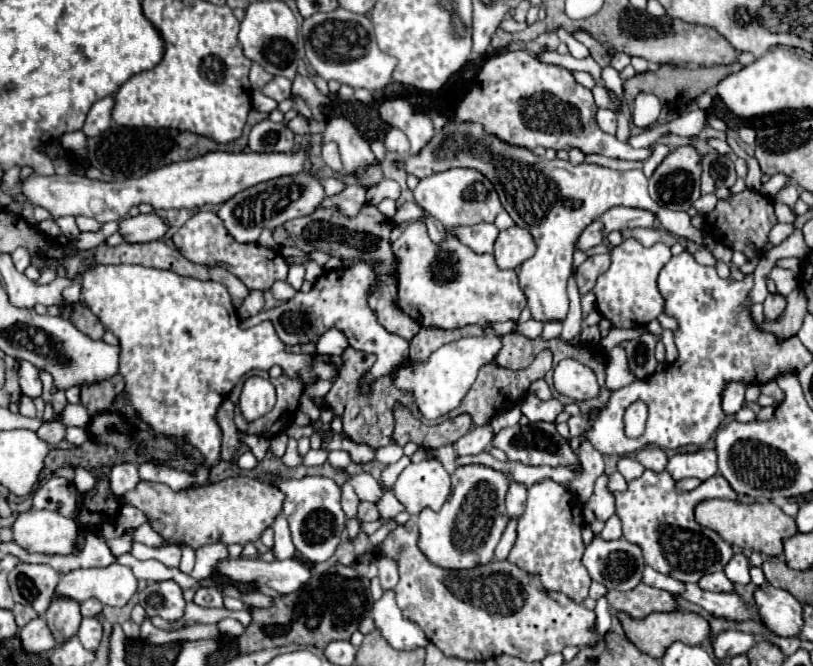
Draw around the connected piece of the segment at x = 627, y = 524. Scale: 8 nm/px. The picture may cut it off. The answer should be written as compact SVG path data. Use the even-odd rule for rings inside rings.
M645 470L639 478L627 482L625 492L613 492L613 496L617 508L615 514L623 524L623 538L641 548L645 564L681 582L699 582L701 574L723 570L733 556L731 544L727 544L725 540L703 538L703 528L693 520L695 504L705 498L727 498L747 504L753 502L753 498L749 496L735 494L729 482L725 482L725 478L721 478L719 474L703 482L695 490L681 494L675 490L675 480L667 470L661 474Z

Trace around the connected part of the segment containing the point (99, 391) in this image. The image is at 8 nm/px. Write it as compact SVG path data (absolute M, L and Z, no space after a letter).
M117 374L109 382L93 386L93 390L81 390L81 404L87 408L89 418L93 418L101 412L109 412L115 396L121 392L123 392L123 378Z

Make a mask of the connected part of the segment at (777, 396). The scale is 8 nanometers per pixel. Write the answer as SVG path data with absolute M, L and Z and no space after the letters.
M775 380L767 384L762 384L759 387L762 394L771 396L774 399L774 401L778 403L780 403L784 398L784 394L782 390L779 388L779 386L777 385Z

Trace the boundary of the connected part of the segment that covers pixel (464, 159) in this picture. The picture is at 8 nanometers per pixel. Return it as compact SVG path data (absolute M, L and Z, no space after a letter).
M449 122L445 124L443 130L439 130L429 146L425 146L425 150L421 150L421 154L417 156L409 156L403 162L403 168L409 174L415 174L417 178L427 178L429 174L441 172L441 170L449 170L455 166L469 166L475 170L481 170L497 188L497 194L501 198L503 208L509 212L509 216L513 218L513 222L525 230L531 232L531 236L537 242L537 252L535 256L531 256L529 260L525 260L519 266L519 284L521 290L527 296L527 308L531 310L531 318L539 320L539 322L563 322L569 310L569 298L567 298L567 280L571 276L571 262L573 262L573 246L575 240L579 238L579 234L585 230L587 224L591 224L593 220L597 220L603 212L607 212L609 208L615 206L629 206L629 208L643 208L653 212L659 222L665 226L665 230L669 230L671 234L689 238L697 244L703 244L707 248L713 248L715 242L711 236L703 238L701 232L691 224L691 218L683 212L671 212L665 208L659 208L659 204L655 200L649 198L647 192L647 176L643 174L643 170L627 170L627 172L619 172L619 170L611 170L611 168L603 168L597 164L579 164L573 166L569 160L553 160L549 162L547 158L535 156L531 150L525 148L517 148L517 146L509 146L505 142L497 142L497 138L493 138L491 134L485 134L483 126L477 124L459 124L459 122Z

